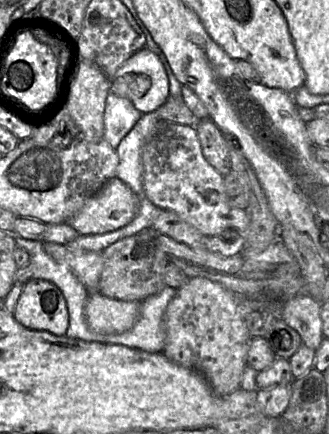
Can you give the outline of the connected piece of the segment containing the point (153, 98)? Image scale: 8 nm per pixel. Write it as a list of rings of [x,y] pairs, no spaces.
[[[142,48],[133,54],[110,79],[110,92],[128,99],[142,114],[148,114],[156,111],[167,101],[170,84],[159,57],[148,48]]]

